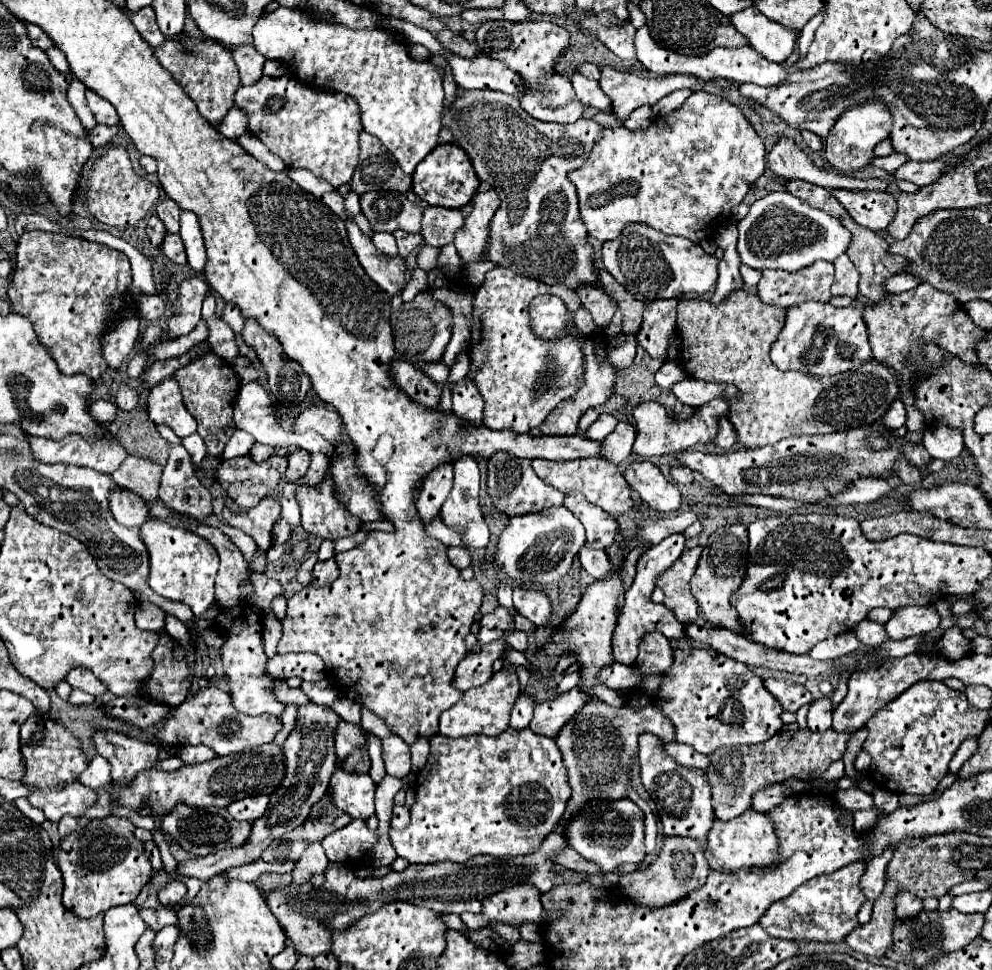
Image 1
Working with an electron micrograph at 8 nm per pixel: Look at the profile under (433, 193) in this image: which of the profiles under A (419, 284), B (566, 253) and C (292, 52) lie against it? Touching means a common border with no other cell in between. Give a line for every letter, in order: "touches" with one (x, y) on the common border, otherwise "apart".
A: apart
B: touches (467, 155)
C: touches (424, 159)

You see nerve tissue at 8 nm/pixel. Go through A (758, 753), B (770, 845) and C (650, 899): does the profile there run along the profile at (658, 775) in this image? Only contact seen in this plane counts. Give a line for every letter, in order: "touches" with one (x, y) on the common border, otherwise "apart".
A: touches (695, 769)
B: touches (708, 832)
C: touches (685, 836)

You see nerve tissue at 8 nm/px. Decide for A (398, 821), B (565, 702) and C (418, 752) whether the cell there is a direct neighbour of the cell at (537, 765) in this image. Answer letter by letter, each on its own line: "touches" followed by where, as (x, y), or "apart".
A: touches (406, 825)
B: touches (540, 734)
C: touches (427, 758)

